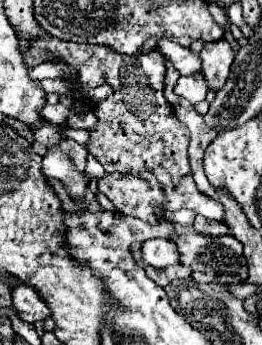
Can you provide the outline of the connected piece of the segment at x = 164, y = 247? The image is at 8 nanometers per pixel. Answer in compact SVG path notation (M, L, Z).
M165 238L145 240L141 246L141 258L145 264L149 264L153 268L165 268L171 264L179 264L177 246Z

